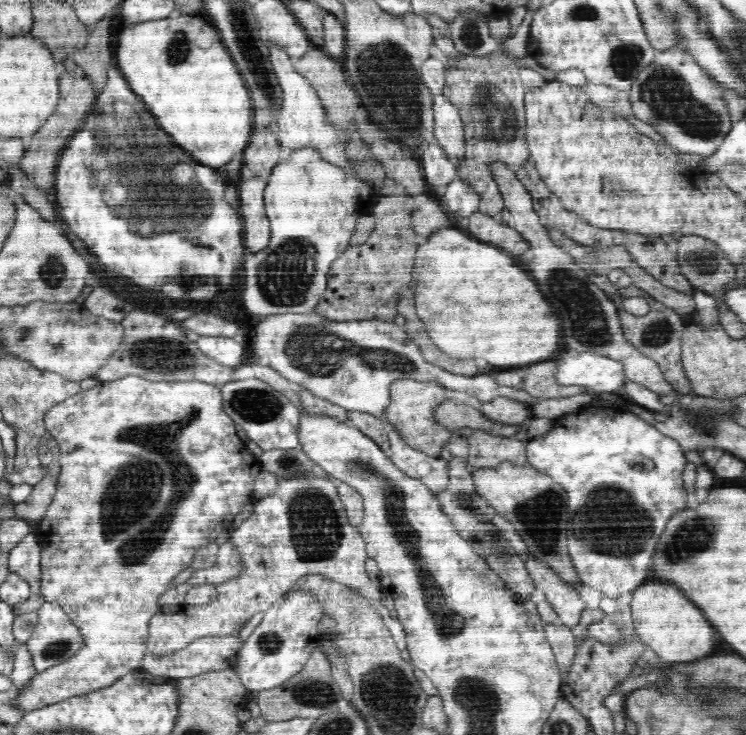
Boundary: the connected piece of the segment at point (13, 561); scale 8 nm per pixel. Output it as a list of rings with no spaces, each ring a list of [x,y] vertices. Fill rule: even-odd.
[[[34,531],[24,536],[9,551],[9,572],[21,576],[30,585],[33,594],[40,594],[41,590],[41,550],[41,542]]]

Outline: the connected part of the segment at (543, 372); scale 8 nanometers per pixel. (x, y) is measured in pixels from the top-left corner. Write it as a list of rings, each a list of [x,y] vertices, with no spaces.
[[[538,362],[528,368],[528,378],[523,381],[524,390],[537,400],[560,398],[562,384],[556,382],[556,364]]]

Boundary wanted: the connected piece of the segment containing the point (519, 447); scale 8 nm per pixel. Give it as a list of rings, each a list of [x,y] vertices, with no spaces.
[[[478,429],[468,440],[467,468],[472,472],[476,469],[498,466],[498,463],[506,459],[518,465],[527,464],[525,442],[520,442],[518,438],[495,435]]]

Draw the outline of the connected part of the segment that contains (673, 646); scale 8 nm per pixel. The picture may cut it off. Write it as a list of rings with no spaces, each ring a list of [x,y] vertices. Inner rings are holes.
[[[648,580],[633,590],[630,603],[631,617],[635,628],[635,634],[649,648],[649,654],[656,654],[663,664],[690,663],[696,659],[712,656],[714,654],[714,642],[712,639],[712,626],[706,622],[704,612],[696,608],[674,584],[660,582],[660,580]]]

